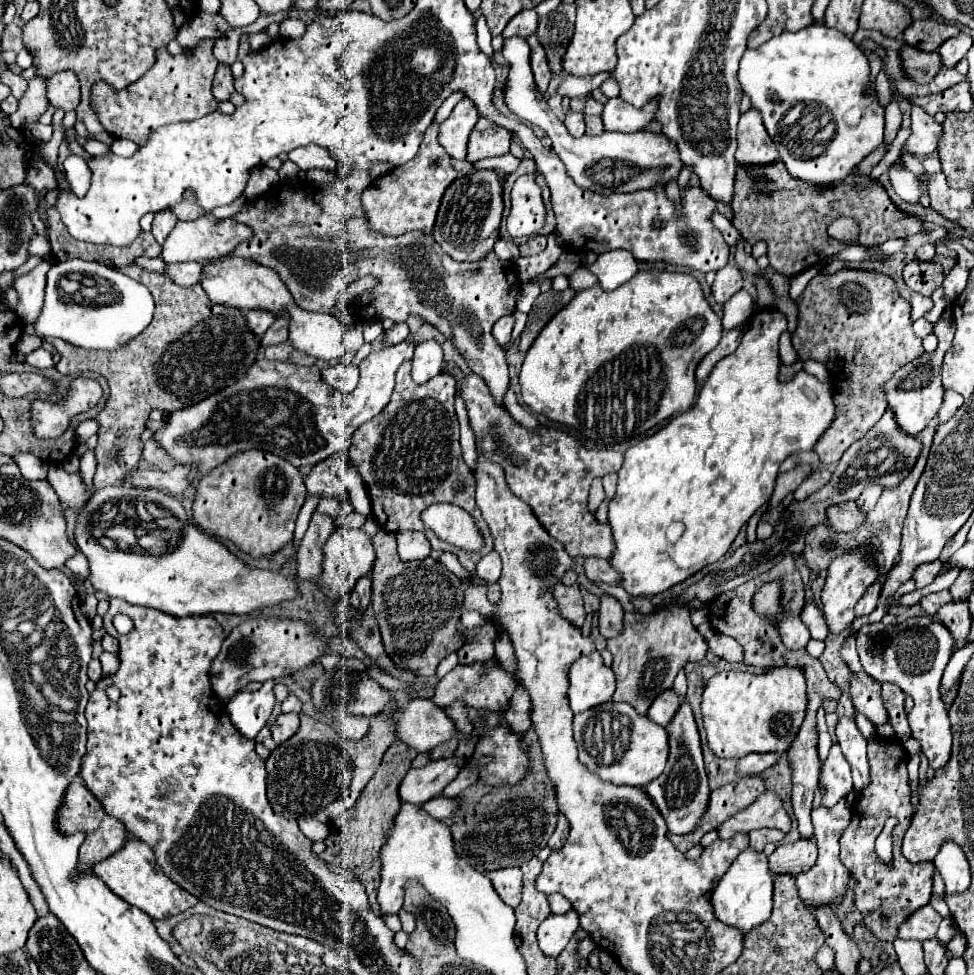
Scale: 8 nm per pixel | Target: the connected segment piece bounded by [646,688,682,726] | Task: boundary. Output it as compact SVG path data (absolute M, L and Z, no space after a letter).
M672 688L670 690L664 690L664 694L660 694L650 710L648 710L648 718L652 722L658 722L660 726L668 726L670 724L670 718L674 718L674 714L678 712L678 706L682 704L682 696L678 696Z

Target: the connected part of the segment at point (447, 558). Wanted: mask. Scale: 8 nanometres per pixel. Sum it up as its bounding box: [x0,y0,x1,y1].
[440,552,470,578]

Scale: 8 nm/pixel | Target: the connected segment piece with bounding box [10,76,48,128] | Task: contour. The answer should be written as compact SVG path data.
M34 76L28 80L26 94L20 100L18 110L10 116L10 122L14 128L24 128L31 123L38 121L40 114L46 110L46 78L44 76Z

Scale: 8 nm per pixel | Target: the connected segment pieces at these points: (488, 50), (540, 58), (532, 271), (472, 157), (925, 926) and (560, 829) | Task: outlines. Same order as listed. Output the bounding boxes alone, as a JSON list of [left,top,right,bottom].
[[475,15,494,57],[528,34,552,94],[516,230,564,282],[468,118,512,162],[898,906,942,940],[548,812,568,850]]

